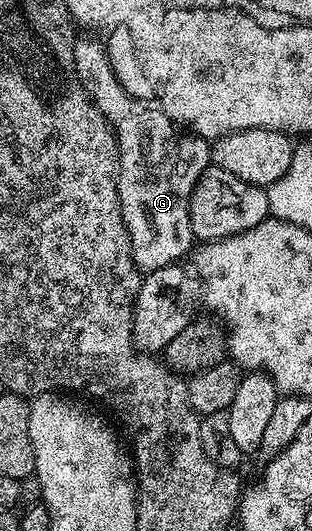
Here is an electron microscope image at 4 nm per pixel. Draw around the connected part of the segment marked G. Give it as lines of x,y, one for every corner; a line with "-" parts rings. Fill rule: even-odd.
93,80
93,84
101,84
101,88
93,88
89,97
92,98
93,105
108,118
109,124
117,134
117,193
121,203
121,217
131,238
133,260
142,273
154,272
168,264
178,263
190,255
195,244
189,217
189,199
195,190
197,179
210,167
210,141
204,136
195,136
182,130
160,107
150,106
132,97
123,84
120,88
109,88
113,80

